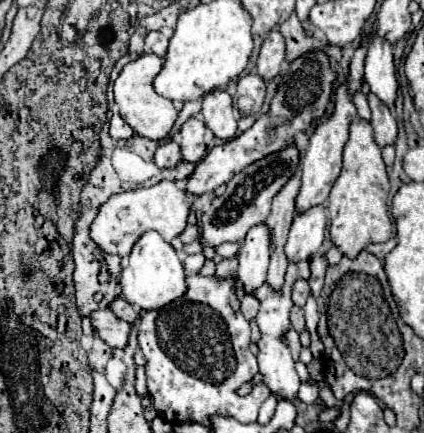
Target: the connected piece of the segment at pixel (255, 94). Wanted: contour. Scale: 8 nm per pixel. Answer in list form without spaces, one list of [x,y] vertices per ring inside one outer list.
[[[253,73],[241,75],[239,83],[237,83],[235,99],[241,97],[241,95],[249,95],[255,101],[253,111],[259,111],[261,105],[263,105],[263,99],[265,99],[265,81],[259,75],[253,75]]]

